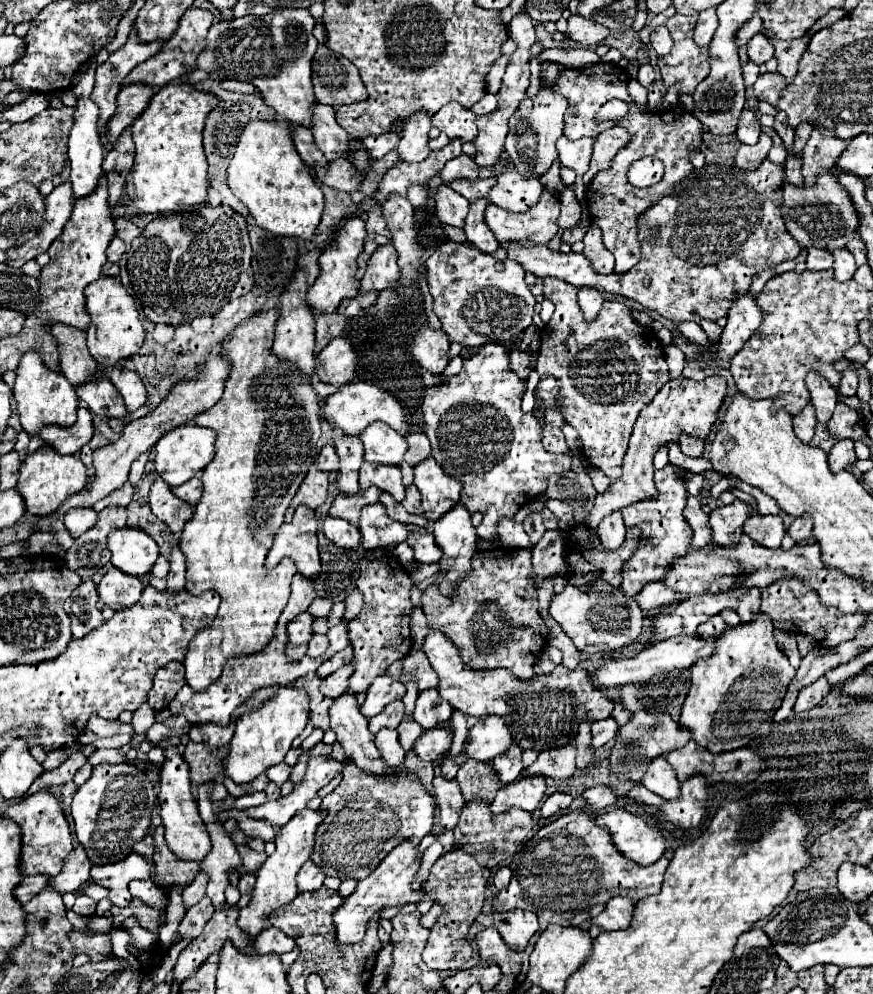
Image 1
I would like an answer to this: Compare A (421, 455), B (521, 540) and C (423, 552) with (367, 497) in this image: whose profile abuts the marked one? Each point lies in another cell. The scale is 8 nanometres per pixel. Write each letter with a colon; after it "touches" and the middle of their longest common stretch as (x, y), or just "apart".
A: apart
B: apart
C: apart

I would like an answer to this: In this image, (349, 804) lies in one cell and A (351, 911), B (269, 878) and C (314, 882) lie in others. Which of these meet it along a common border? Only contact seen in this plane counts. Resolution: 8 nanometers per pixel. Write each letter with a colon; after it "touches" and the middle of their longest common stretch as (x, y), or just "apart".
A: touches (385, 856)
B: touches (315, 837)
C: touches (318, 866)

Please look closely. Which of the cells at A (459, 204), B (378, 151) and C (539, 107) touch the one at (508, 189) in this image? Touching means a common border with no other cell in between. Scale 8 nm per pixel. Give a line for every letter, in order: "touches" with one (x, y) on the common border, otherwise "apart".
A: apart
B: apart
C: touches (519, 173)

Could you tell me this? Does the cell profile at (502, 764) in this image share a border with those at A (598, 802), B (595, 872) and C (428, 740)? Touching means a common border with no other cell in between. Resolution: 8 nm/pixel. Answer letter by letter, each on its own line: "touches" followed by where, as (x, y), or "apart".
A: apart
B: apart
C: apart

